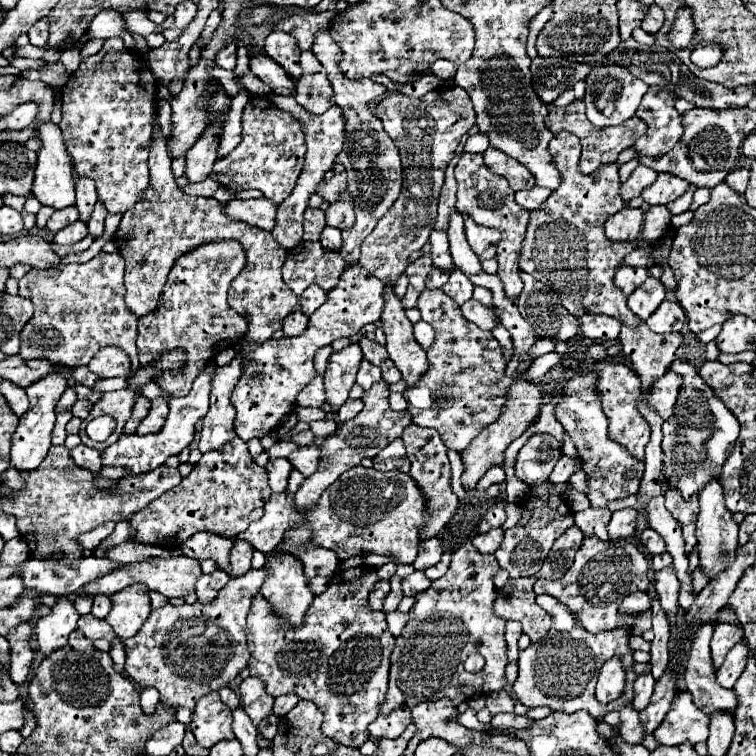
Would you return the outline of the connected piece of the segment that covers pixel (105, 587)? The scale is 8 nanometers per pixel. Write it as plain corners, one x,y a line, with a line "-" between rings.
180,554
180,556
170,556
170,558
144,558
142,562
132,562
132,564
122,564
120,568
114,568
114,570
110,570
108,574
104,574
104,576
100,576
100,578
94,578
92,582
88,582
88,584
84,584
82,586
82,592
86,594
86,596
96,596
96,594
104,594
104,596
112,596
112,594
116,594
118,590
124,590
126,586
130,586
130,584
146,584
148,586
148,590
156,590
156,592
160,592
162,596
166,596
166,598
172,598
172,596
188,596
188,594
192,594
194,592
194,588
196,588
196,582
198,582
198,578
202,576
202,572
200,572
200,562
198,560
194,560
194,558
190,558
190,556
184,556
184,554

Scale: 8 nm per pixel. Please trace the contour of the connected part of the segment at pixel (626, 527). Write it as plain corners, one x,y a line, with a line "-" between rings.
622,508
622,510
612,512
610,524
608,524
608,534
612,538
632,538
634,536
634,520
636,520
634,508

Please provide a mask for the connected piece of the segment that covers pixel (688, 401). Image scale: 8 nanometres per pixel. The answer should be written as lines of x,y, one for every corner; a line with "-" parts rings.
676,358
670,364
670,370
682,376
682,386
678,392
678,400
674,406
674,414
664,420
662,432
662,450
664,450
664,476
670,476
678,488
682,488
684,496
692,496
702,490
702,484
710,480
710,476
720,476
722,464
734,440
738,438
738,418
724,404
722,398
702,380
698,370
688,362

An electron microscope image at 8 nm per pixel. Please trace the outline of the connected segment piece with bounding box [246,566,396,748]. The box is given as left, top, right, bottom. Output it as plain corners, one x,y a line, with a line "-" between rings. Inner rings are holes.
356,566
356,568
340,568
336,576
330,578
328,588
314,596
310,610
306,612
306,624
302,628
290,628
290,632
282,632
278,628
278,620
270,614
270,604
258,594
254,598
252,610
248,614
248,628
246,638
250,644
250,662
248,670
252,676
264,682
264,688
270,696
282,696
294,692
302,700
312,700
324,712
322,732
336,740
338,744
360,748
362,742
360,734
364,728
364,742
370,738
368,724
376,720
380,706
384,702
388,690
388,670
390,670
390,654
394,650
396,638
390,634
386,616
382,612
374,612
368,606
368,592
378,582
376,568
370,566

